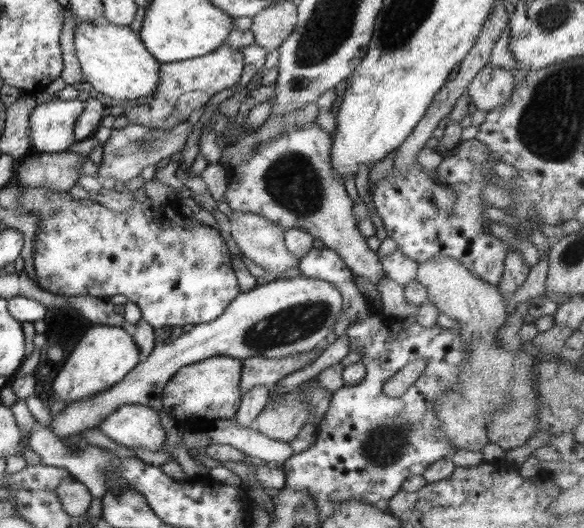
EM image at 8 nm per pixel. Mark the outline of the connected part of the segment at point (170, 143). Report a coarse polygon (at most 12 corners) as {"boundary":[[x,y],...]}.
{"boundary":[[128,124],[102,148],[99,181],[125,184],[179,157],[193,126]]}

